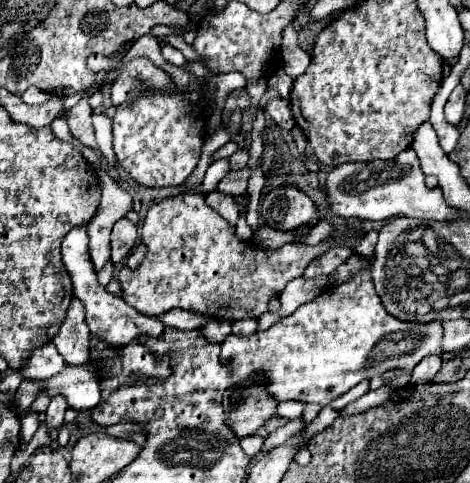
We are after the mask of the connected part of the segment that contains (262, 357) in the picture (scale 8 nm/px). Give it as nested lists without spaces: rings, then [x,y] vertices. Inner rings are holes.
[[[370,270],[360,272],[340,286],[324,290],[316,300],[302,304],[294,314],[282,318],[266,332],[254,332],[250,336],[230,334],[222,342],[220,356],[234,368],[234,384],[246,380],[250,374],[264,370],[264,382],[268,382],[270,394],[276,400],[302,400],[326,406],[332,398],[348,392],[360,380],[370,380],[372,376],[384,374],[390,368],[412,370],[424,356],[442,356],[442,322],[404,322],[388,314],[372,286]]]

